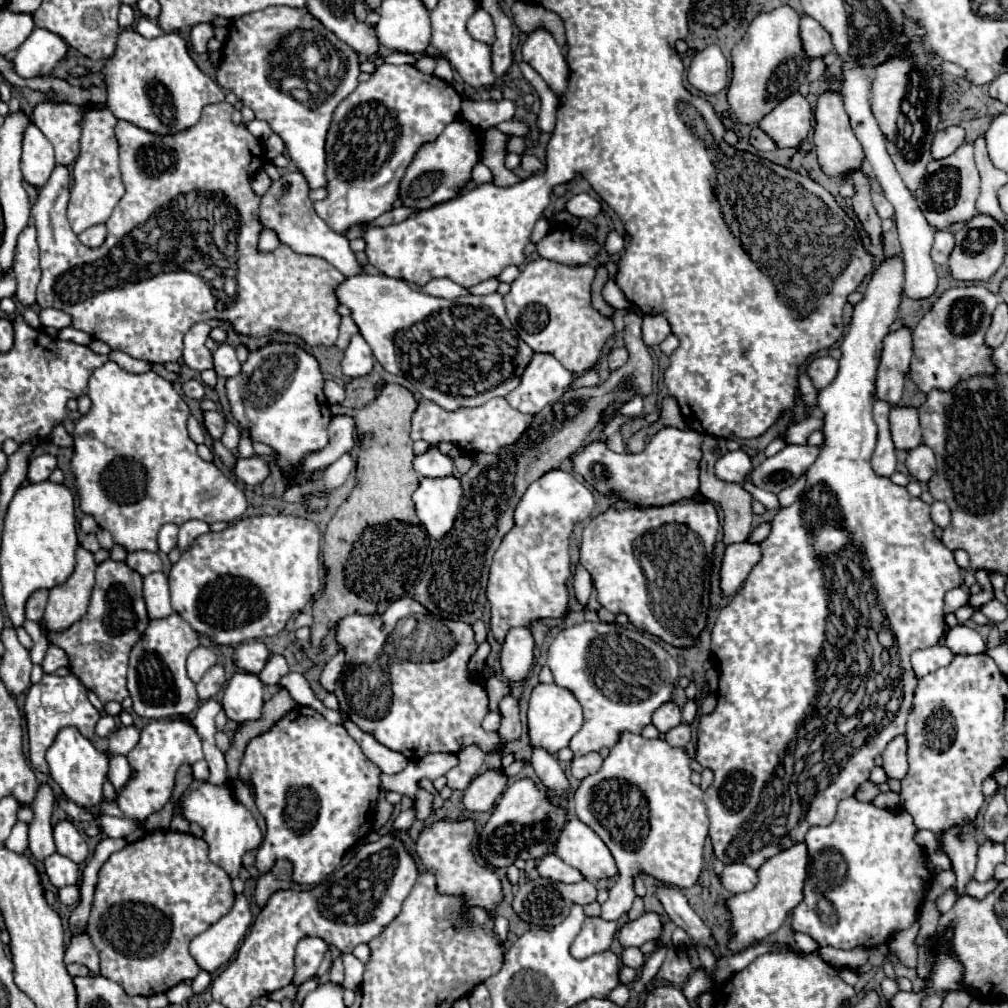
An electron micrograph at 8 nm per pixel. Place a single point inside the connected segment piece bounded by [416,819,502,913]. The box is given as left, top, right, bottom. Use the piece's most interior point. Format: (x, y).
(444, 847)

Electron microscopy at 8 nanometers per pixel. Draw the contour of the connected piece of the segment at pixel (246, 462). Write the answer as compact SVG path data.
M254 455L254 457L250 457L250 459L238 459L238 463L236 463L236 469L234 469L234 473L236 473L236 477L240 479L240 481L244 481L246 485L260 485L268 475L270 475L270 467L268 467L268 463L262 459L262 457L258 457L258 455Z

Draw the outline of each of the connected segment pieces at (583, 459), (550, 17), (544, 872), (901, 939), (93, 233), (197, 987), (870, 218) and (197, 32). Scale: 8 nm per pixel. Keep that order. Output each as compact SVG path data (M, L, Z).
M666 427L658 431L648 447L638 455L620 455L606 447L604 441L592 441L572 459L572 469L580 473L588 485L600 493L616 491L618 497L638 503L640 507L668 505L688 499L698 491L698 461L704 435L696 431L680 431Z
M516 1L512 5L512 17L514 17L514 23L518 25L520 31L530 33L538 27L546 27L554 35L554 39L560 47L566 45L564 21L560 19L560 15L544 9L542 5L538 5L534 1Z
M556 853L544 855L538 861L538 873L544 879L552 879L552 881L562 881L562 883L578 883L584 879L584 875L580 871L576 871L574 867L566 865Z
M914 923L910 929L906 931L898 931L892 939L890 939L890 949L898 955L900 963L906 967L914 967L916 965L916 957L918 957L918 945L916 945L916 935L918 935L920 925Z
M94 225L94 227L86 229L84 233L80 233L78 239L86 247L100 247L106 239L106 227L104 225Z
M200 971L198 977L192 981L192 989L194 989L194 993L204 991L204 989L210 985L210 981L212 981L212 975L210 975L208 971Z
M856 171L852 175L848 175L848 181L856 187L856 195L852 197L852 209L858 215L864 231L868 233L872 243L878 243L882 239L882 229L880 229L880 217L872 205L870 199L870 185L868 185L868 177L862 171Z
M198 23L192 27L190 31L190 39L192 39L192 47L198 53L206 53L206 45L208 41L214 37L214 27L212 23Z

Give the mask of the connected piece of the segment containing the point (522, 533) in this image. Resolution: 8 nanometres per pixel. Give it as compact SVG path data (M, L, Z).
M562 469L534 481L516 507L516 527L494 555L486 597L492 605L492 633L502 643L512 627L528 627L540 617L562 617L568 609L566 579L570 577L568 537L574 525L590 517L594 495L590 487Z

